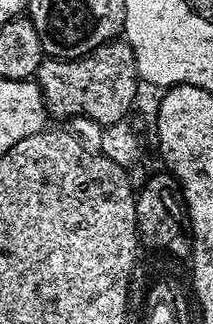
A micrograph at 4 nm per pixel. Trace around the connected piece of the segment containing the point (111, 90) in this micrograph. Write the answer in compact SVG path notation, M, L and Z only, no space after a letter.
M123 39L102 45L88 57L79 57L75 61L45 59L39 64L37 84L52 118L88 117L96 121L99 127L120 124L141 88L135 56Z

